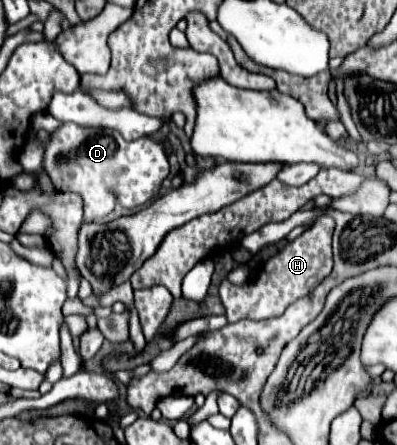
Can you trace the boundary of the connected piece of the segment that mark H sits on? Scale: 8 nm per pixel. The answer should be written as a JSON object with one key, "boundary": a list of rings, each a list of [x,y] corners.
{"boundary":[[[321,216],[309,230],[289,242],[279,254],[269,258],[263,270],[249,278],[243,286],[235,286],[229,280],[223,280],[219,286],[219,296],[225,306],[225,316],[229,322],[237,322],[243,318],[249,320],[265,320],[275,318],[285,312],[285,308],[299,300],[303,294],[311,292],[327,274],[331,272],[331,234],[335,228],[335,220],[331,216]]]}

